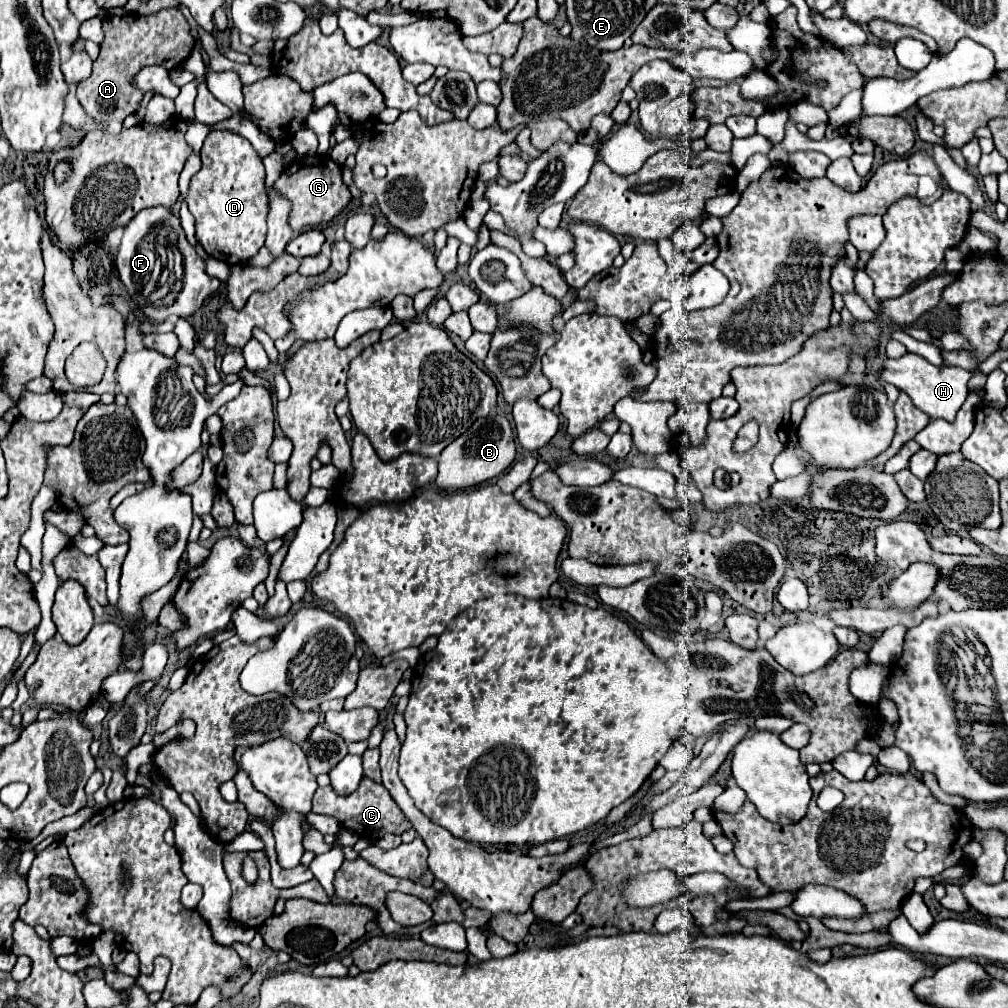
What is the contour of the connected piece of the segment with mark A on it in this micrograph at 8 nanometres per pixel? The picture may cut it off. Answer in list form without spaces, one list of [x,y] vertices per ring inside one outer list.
[[[165,8],[151,16],[125,14],[103,18],[105,38],[97,60],[93,60],[93,74],[77,86],[77,98],[87,116],[95,122],[123,122],[125,116],[133,114],[143,98],[143,94],[131,86],[133,74],[151,64],[163,64],[167,70],[177,68],[195,46],[195,38],[189,30],[189,22],[177,8]]]

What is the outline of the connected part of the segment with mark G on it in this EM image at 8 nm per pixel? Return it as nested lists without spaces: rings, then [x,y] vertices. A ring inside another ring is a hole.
[[[329,154],[301,156],[301,158],[293,160],[289,164],[289,168],[283,170],[283,174],[273,184],[273,188],[281,196],[287,196],[287,200],[291,200],[289,226],[293,232],[327,224],[351,202],[351,190],[343,182],[343,170]]]

